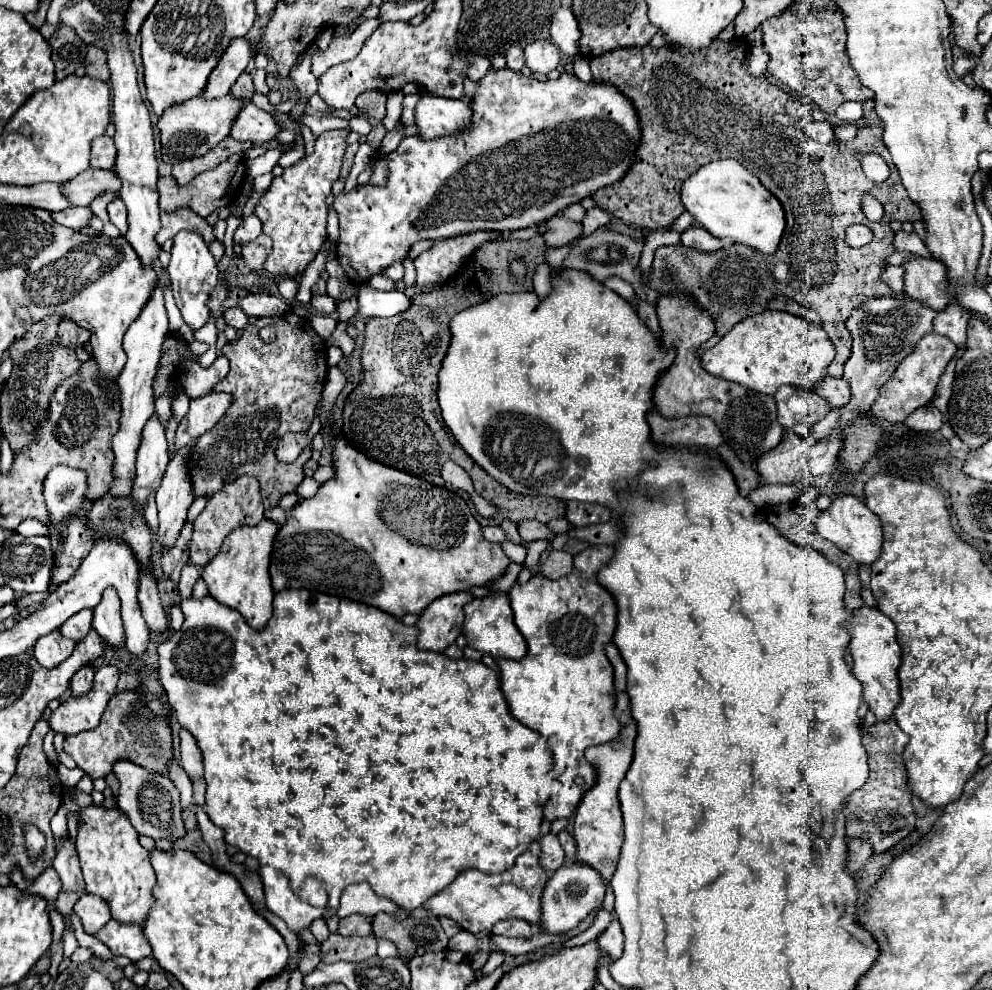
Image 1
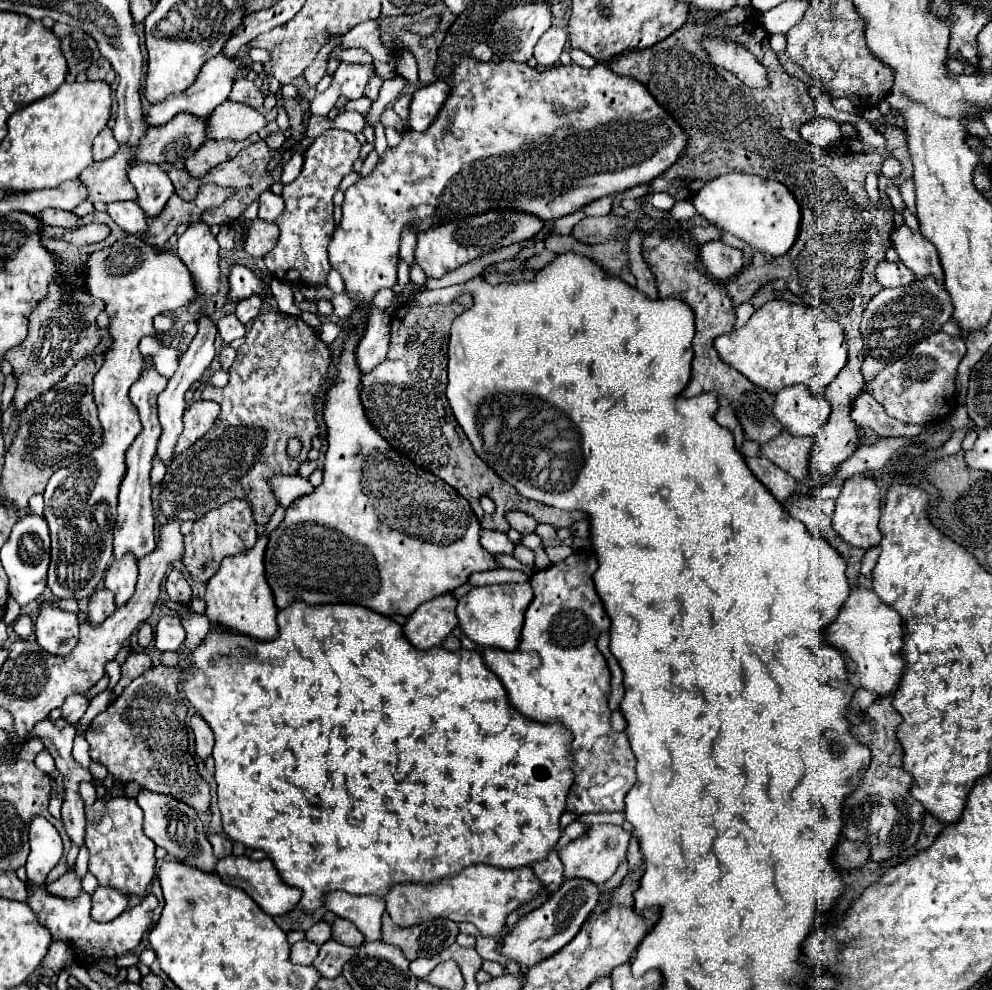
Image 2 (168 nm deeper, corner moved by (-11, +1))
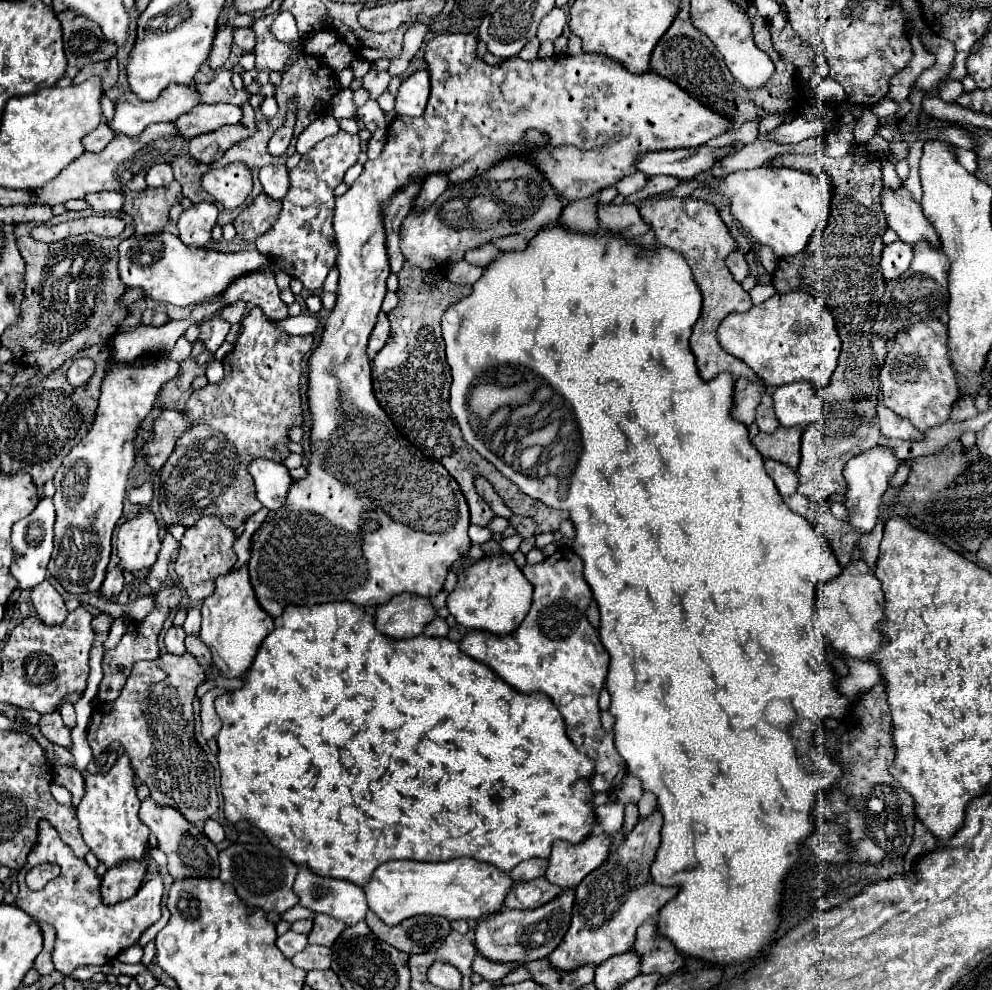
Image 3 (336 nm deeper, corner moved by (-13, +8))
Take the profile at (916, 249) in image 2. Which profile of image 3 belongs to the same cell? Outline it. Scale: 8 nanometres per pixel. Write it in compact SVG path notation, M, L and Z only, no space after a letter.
M904 186L898 190L884 188L880 202L888 226L900 236L900 240L914 244L920 242L920 238L924 238L928 242L934 242L934 246L940 244L938 234L930 220L924 216L920 202L916 202Z

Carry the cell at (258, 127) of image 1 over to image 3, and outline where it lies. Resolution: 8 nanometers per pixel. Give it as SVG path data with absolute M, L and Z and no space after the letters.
M198 104L190 112L178 116L174 126L180 130L182 138L192 140L194 136L214 132L220 126L236 124L242 118L242 110L234 104Z

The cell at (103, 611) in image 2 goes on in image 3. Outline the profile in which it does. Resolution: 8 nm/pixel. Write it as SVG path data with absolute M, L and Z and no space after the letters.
M116 566L116 568L110 568L108 574L106 574L106 580L102 584L102 598L108 598L108 600L114 600L124 588L124 576L122 576L122 570Z

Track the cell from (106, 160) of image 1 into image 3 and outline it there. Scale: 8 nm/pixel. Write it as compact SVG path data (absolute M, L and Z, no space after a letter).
M102 122L98 128L94 128L90 134L86 134L82 138L82 144L88 152L100 152L106 148L106 144L112 140L112 130L108 130L108 126Z

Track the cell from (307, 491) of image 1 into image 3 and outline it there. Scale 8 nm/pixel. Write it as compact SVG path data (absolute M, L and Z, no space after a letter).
M256 458L248 464L248 472L254 478L258 502L268 510L278 510L284 504L288 486L292 484L288 468L266 458Z

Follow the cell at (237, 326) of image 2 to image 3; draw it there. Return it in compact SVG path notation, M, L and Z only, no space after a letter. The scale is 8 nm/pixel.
M214 316L200 324L200 342L210 354L216 354L216 350L222 346L226 334L230 330L230 324L224 322L224 318Z

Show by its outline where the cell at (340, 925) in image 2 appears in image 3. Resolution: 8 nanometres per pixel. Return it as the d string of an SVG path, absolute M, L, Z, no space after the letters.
M318 914L314 918L314 928L308 934L308 944L322 944L322 946L332 946L334 938L344 930L344 922L336 922L334 918L328 918L324 914Z

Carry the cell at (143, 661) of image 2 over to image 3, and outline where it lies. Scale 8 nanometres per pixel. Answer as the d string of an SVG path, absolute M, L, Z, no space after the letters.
M168 586L168 588L162 588L156 596L154 596L154 610L140 622L132 622L124 636L120 638L120 642L116 644L116 648L112 650L106 650L104 652L104 658L102 658L102 670L104 670L104 678L100 682L100 690L98 690L98 700L100 702L114 702L118 696L120 696L120 690L124 688L126 684L126 678L128 678L128 672L132 670L132 664L136 660L154 660L160 656L158 652L158 634L162 630L162 624L164 620L168 618L168 614L178 606L178 602L182 600L184 594L180 594L180 588L174 588L174 586Z

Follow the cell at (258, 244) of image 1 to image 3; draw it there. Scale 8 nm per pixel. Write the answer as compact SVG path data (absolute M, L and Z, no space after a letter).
M264 192L234 220L236 232L242 240L254 242L258 236L268 232L280 214L280 200L268 198Z

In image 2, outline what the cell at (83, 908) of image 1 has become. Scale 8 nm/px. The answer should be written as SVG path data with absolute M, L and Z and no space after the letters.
M98 887L92 895L92 919L98 923L108 923L116 919L128 907L128 897L116 893L116 889Z

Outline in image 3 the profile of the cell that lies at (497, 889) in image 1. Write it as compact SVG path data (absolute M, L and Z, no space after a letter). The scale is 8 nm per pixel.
M456 858L456 860L448 860L448 862L416 862L416 860L390 860L380 864L374 874L372 874L372 882L368 880L362 890L366 894L366 902L368 908L372 912L376 912L376 916L388 924L388 926L396 926L400 924L404 918L412 918L418 914L430 914L430 916L442 916L446 920L478 920L484 914L492 914L498 912L510 886L514 882L508 880L506 872L496 870L494 866L486 866L484 862L476 862L472 858Z

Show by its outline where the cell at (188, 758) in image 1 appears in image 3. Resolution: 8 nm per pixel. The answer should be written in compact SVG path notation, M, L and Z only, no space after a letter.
M212 688L210 692L206 692L202 698L200 698L200 718L202 718L202 736L204 738L214 738L222 726L216 710L214 710L214 700L218 696L226 694L224 688Z

